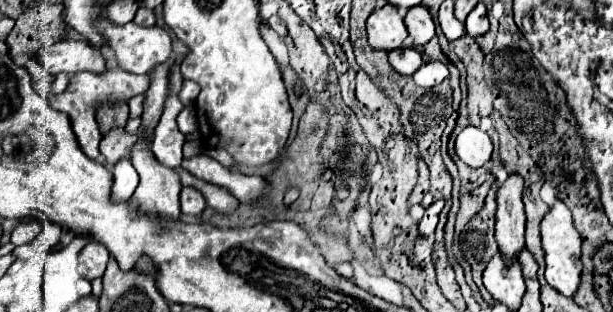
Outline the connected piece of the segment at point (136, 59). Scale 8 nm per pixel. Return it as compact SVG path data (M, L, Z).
M101 22L101 28L103 34L107 34L117 64L127 72L147 74L173 54L171 36L159 26L143 28L135 22L113 26L111 22Z

